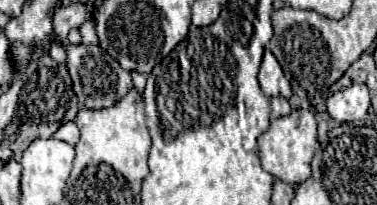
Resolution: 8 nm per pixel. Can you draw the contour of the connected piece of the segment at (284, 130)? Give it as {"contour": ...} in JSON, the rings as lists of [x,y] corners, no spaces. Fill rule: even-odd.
{"contour":[[[306,109],[292,111],[292,115],[272,119],[270,127],[266,133],[260,135],[258,139],[258,151],[260,151],[260,161],[262,169],[266,169],[274,179],[280,179],[292,187],[300,185],[310,177],[310,163],[314,153],[318,151],[320,143],[316,139],[316,121],[314,113]]]}

